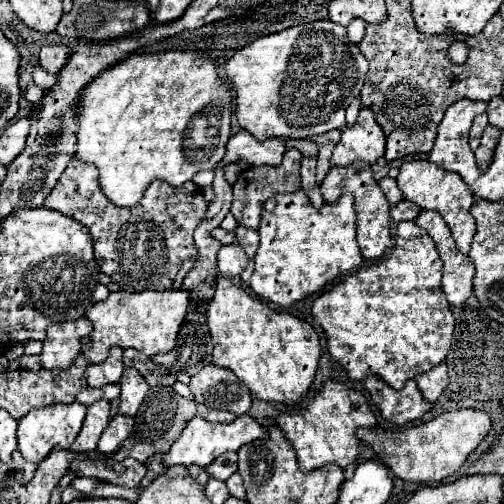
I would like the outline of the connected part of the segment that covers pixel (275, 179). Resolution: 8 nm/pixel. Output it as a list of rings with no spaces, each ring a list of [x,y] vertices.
[[[290,149],[284,153],[284,161],[278,167],[252,167],[240,173],[238,181],[234,183],[234,201],[232,201],[232,215],[236,217],[238,225],[258,229],[262,205],[276,193],[292,193],[300,189],[300,161],[302,153],[298,149]]]

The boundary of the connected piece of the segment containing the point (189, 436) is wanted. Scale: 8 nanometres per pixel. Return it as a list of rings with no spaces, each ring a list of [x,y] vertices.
[[[242,415],[242,417],[236,417],[236,421],[232,421],[230,425],[222,425],[222,423],[208,423],[200,417],[196,419],[190,419],[182,431],[182,435],[178,437],[178,441],[170,447],[170,451],[164,455],[164,463],[166,467],[172,467],[172,465],[200,465],[200,467],[206,467],[210,465],[218,455],[226,453],[226,451],[238,451],[242,445],[246,443],[252,443],[254,439],[262,439],[262,437],[268,437],[268,431],[258,425],[250,415]]]

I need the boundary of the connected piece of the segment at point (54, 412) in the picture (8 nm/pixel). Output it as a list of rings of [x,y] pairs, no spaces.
[[[58,403],[50,407],[30,409],[18,423],[18,451],[22,453],[24,459],[38,465],[56,445],[68,449],[74,443],[84,417],[86,417],[86,407],[80,403],[70,403],[70,405]]]

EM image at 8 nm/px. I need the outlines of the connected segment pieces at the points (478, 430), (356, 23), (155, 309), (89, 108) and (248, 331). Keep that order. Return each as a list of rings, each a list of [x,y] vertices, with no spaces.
[[[454,409],[408,429],[386,431],[382,427],[360,427],[356,435],[362,443],[374,449],[374,453],[394,471],[398,479],[410,483],[442,483],[464,465],[466,457],[480,445],[488,431],[490,417],[484,411]]]
[[[354,19],[346,29],[348,29],[348,39],[352,43],[360,43],[364,33],[366,33],[366,23],[362,19]]]
[[[166,289],[166,291],[116,291],[110,293],[106,301],[94,303],[88,311],[92,321],[92,333],[82,339],[82,353],[90,363],[100,363],[108,357],[110,347],[118,345],[122,349],[136,349],[144,355],[154,355],[162,351],[172,351],[176,347],[180,325],[184,323],[188,311],[188,291]]]
[[[168,49],[160,53],[130,55],[122,63],[102,71],[86,89],[80,101],[76,157],[94,163],[100,171],[104,195],[120,207],[136,205],[152,179],[162,179],[174,187],[184,185],[202,169],[214,169],[224,157],[226,141],[232,135],[232,109],[236,107],[230,83],[220,79],[210,55],[196,49]]]
[[[218,277],[214,285],[216,285],[214,287],[216,293],[206,311],[206,323],[214,345],[214,351],[212,351],[214,365],[234,371],[234,375],[240,381],[244,381],[250,387],[252,395],[256,395],[258,399],[272,401],[272,403],[286,403],[286,405],[298,403],[308,393],[320,361],[320,339],[312,329],[312,325],[306,321],[300,321],[298,317],[286,311],[270,309],[264,301],[252,297],[244,287],[232,283],[228,277]]]

